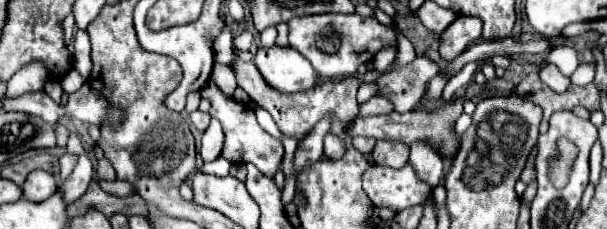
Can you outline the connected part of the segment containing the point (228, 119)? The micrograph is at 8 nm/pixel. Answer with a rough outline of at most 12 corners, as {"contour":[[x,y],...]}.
{"contour":[[200,89],[226,135],[222,157],[274,178],[284,147],[248,105]]}

